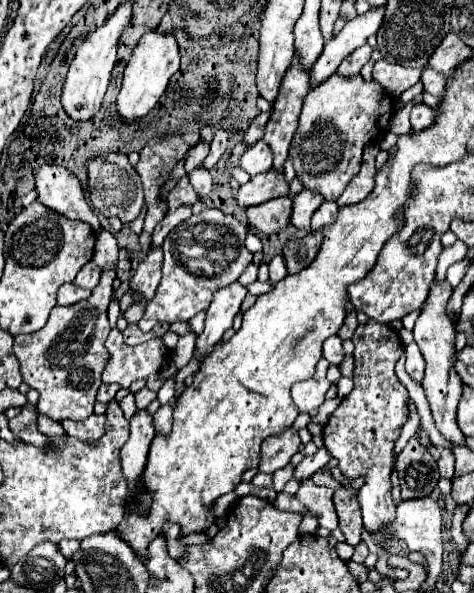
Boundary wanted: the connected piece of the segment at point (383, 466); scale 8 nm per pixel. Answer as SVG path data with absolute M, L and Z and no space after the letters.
M368 320L354 332L354 388L340 402L340 406L328 418L322 438L324 448L336 458L338 468L344 476L362 476L364 484L358 490L358 504L362 508L364 526L368 532L382 530L386 522L394 518L394 500L390 474L396 464L394 444L400 436L402 426L408 422L408 390L396 378L394 364L404 354L404 346L398 332L388 324Z

